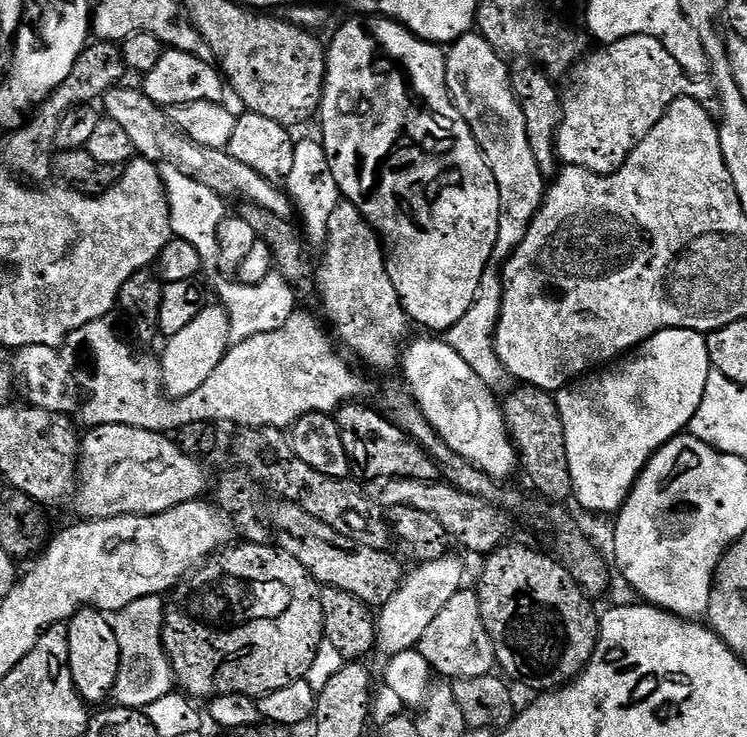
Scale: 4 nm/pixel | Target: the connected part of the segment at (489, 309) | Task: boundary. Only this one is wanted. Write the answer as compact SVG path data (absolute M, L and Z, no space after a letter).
M495 270L485 272L476 301L470 306L467 314L446 333L447 344L469 363L475 374L478 374L482 382L495 394L507 394L514 388L513 377L508 375L506 366L502 366L496 353L496 324L500 320L503 297L504 286L501 273Z

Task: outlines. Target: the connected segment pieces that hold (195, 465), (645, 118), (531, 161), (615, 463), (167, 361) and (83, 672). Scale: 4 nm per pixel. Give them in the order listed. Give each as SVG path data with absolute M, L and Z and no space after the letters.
M103 424L102 426L98 428L88 428L87 431L83 433L82 436L82 459L78 465L78 491L75 493L74 496L74 505L76 504L76 512L81 521L87 522L89 520L106 520L108 518L118 518L119 516L153 516L154 514L162 514L166 510L170 510L171 508L177 508L178 506L182 506L186 502L190 502L191 500L198 500L201 499L205 494L204 491L209 491L210 488L210 480L208 484L208 476L206 473L204 473L204 468L199 459L195 456L188 456L184 453L182 449L180 449L179 443L175 439L169 438L165 433L162 432L151 432L150 430L138 430L134 426L122 426L121 424Z
M627 36L600 51L604 52L596 52L583 61L584 68L575 69L576 85L563 97L564 117L556 132L556 155L565 165L610 176L624 165L638 142L642 142L642 138L654 130L670 105L693 91L693 77L685 73L668 47L653 36Z
M465 34L447 49L446 82L452 95L452 101L462 114L462 118L470 126L494 178L498 182L500 195L500 221L498 222L498 238L495 255L500 258L511 256L512 249L522 242L530 222L544 202L546 176L538 166L538 158L534 158L534 150L530 150L530 134L526 134L526 118L522 114L520 99L512 89L512 74L509 65L504 65L505 57L492 47L492 43L479 34Z
M667 328L644 341L631 354L577 379L575 383L569 382L555 393L558 414L566 434L566 458L570 462L575 503L580 503L588 512L619 513L652 455L681 435L694 414L698 414L702 394L706 394L706 378L712 371L705 333Z
M220 304L205 305L202 314L198 314L181 333L167 339L164 356L161 357L164 388L171 399L188 397L200 389L214 370L224 361L232 345L232 322L229 312Z
M84 608L67 621L66 627L70 642L70 668L76 689L85 704L103 705L103 700L115 693L120 669L120 647L113 621L96 608Z

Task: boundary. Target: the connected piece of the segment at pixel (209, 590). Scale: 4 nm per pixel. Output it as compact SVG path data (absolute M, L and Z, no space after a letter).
M240 542L237 548L232 547L225 547L223 550L215 553L203 567L191 573L175 589L174 595L171 597L173 600L170 600L166 608L164 617L164 648L168 652L168 660L172 663L174 676L178 681L179 687L189 697L195 698L197 701L211 702L218 696L229 696L235 692L239 696L259 698L270 694L274 690L282 690L286 686L290 686L294 682L307 677L311 663L314 662L315 655L318 654L319 646L325 641L324 607L320 597L322 588L306 570L306 567L302 566L302 563L298 562L297 558L291 557L290 554L284 552L279 546L273 546L271 543L253 544L251 542Z

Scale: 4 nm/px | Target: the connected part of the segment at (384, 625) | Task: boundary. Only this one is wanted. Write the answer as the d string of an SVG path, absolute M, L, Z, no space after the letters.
M449 554L441 560L429 564L420 564L417 572L407 573L406 579L394 595L379 609L376 622L377 653L381 652L384 658L402 654L419 645L420 640L430 627L430 622L442 614L442 610L454 594L458 594L465 587L464 568Z

